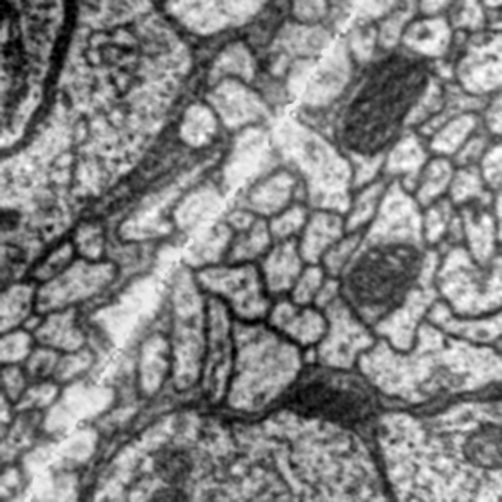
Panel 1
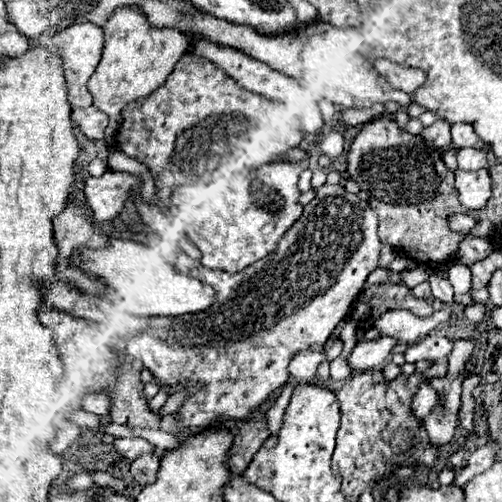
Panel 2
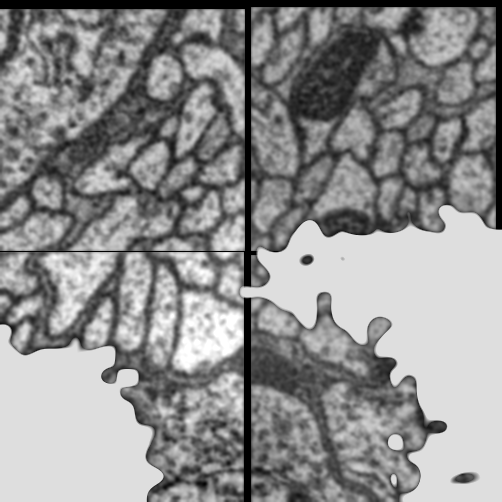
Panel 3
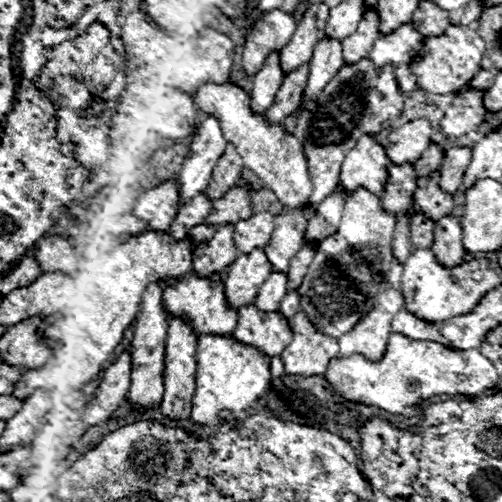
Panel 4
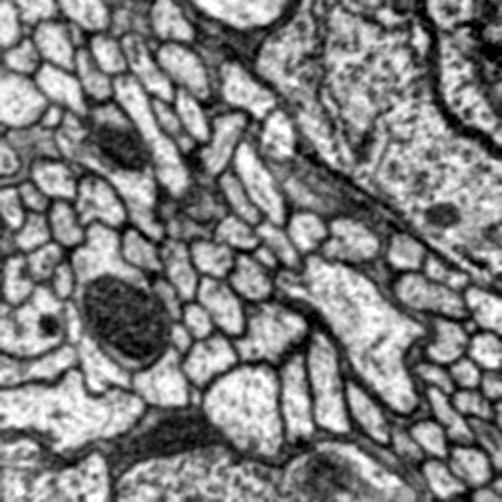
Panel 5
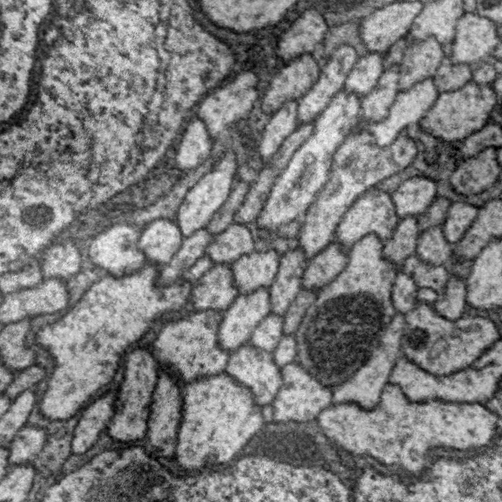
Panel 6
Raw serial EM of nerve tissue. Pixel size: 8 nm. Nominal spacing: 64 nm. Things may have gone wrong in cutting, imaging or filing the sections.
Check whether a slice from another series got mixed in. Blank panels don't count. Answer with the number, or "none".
2

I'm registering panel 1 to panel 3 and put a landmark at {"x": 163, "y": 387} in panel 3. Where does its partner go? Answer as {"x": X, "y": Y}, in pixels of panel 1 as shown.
{"x": 213, "y": 431}

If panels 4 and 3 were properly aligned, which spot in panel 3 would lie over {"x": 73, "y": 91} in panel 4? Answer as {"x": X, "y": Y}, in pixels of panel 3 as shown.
{"x": 67, "y": 36}

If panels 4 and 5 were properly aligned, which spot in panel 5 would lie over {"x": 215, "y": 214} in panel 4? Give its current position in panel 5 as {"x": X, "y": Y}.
{"x": 244, "y": 234}

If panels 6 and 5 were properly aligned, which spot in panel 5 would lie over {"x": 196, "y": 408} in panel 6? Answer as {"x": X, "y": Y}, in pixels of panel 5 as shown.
{"x": 272, "y": 403}

